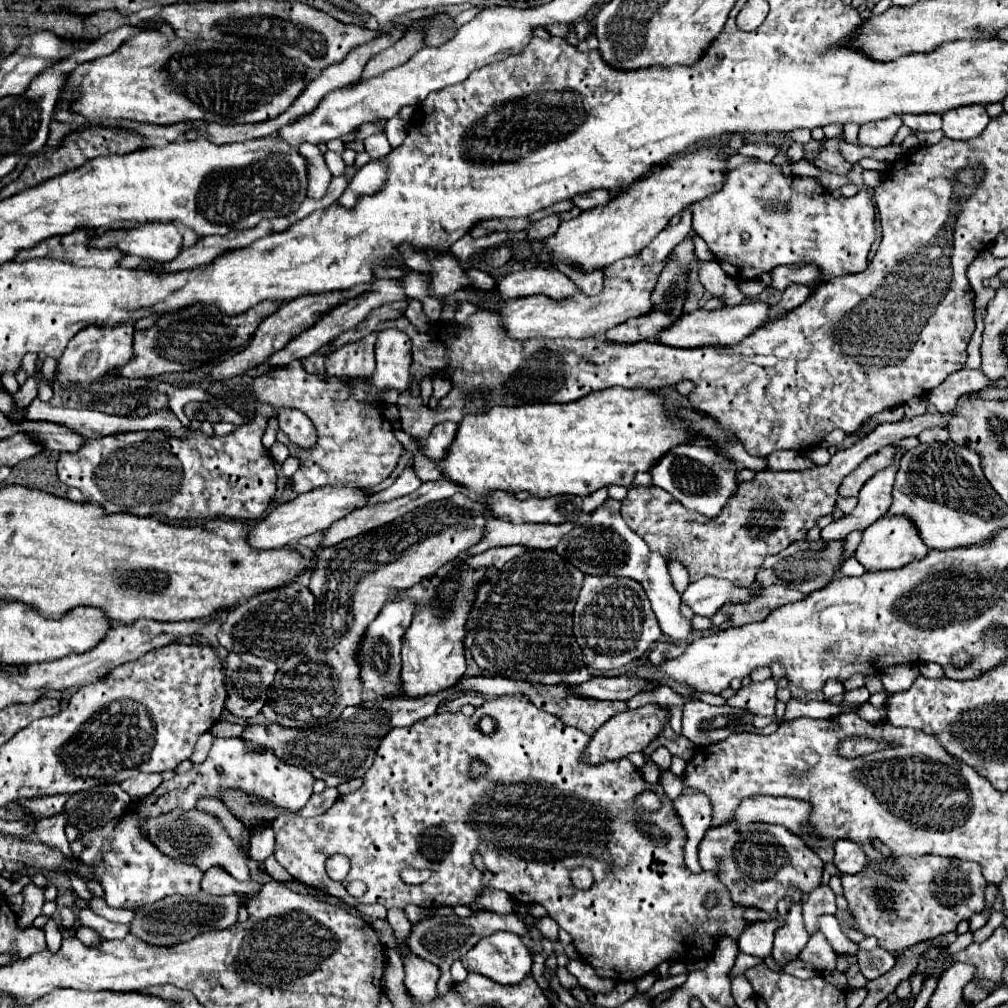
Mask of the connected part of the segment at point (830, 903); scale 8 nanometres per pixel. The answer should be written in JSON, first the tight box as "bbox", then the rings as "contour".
{"bbox":[803,883,837,933],"contour":[[[821,883],[819,887],[815,887],[807,901],[803,903],[803,919],[805,919],[805,925],[809,929],[809,933],[817,931],[817,915],[823,915],[823,913],[831,913],[835,915],[837,913],[837,905],[835,905],[835,893],[829,885]]]}

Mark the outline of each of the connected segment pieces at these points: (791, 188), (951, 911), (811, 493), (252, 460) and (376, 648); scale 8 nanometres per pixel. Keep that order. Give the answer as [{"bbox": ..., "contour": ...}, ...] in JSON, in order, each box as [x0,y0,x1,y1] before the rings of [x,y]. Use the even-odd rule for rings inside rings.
[{"bbox":[691,163,875,281],"contour":[[[771,163],[745,165],[745,169],[729,171],[723,187],[711,197],[693,203],[691,209],[695,233],[705,239],[723,271],[739,281],[757,279],[761,273],[769,273],[773,267],[795,263],[819,265],[823,269],[823,281],[847,273],[861,273],[867,269],[867,255],[875,241],[875,207],[869,193],[857,193],[851,199],[835,199],[817,179],[785,177]]]},{"bbox":[842,855,985,953],"contour":[[[937,855],[925,857],[895,857],[888,860],[904,870],[902,878],[890,877],[885,873],[872,872],[872,868],[857,874],[842,874],[845,899],[849,901],[849,909],[865,935],[875,935],[879,939],[879,947],[885,947],[889,953],[907,949],[919,941],[935,939],[937,935],[949,933],[957,929],[961,919],[969,919],[973,913],[979,913],[985,905],[985,877],[981,875],[981,865],[973,861],[947,859]],[[875,887],[883,887],[887,891],[895,891],[893,911],[883,913],[875,901]]]},{"bbox":[621,413,951,585],"contour":[[[923,413],[913,419],[879,425],[859,443],[837,451],[823,467],[807,471],[759,471],[753,481],[741,483],[717,517],[703,517],[685,509],[665,489],[631,487],[621,501],[621,515],[627,525],[667,561],[679,561],[687,567],[691,581],[703,577],[717,577],[725,581],[739,581],[739,585],[753,585],[759,567],[767,555],[775,555],[791,541],[803,539],[817,521],[835,511],[837,489],[851,471],[855,471],[871,453],[877,453],[889,443],[899,443],[905,437],[919,435],[933,427],[947,429],[951,413]]]},{"bbox":[57,405,317,521],"contour":[[[259,405],[255,411],[247,413],[247,421],[237,425],[229,435],[205,435],[201,429],[187,427],[187,437],[169,437],[165,431],[133,431],[115,433],[101,439],[89,439],[75,453],[61,453],[57,461],[57,473],[61,483],[67,487],[77,487],[87,501],[103,507],[105,513],[131,513],[139,517],[163,515],[169,519],[209,519],[209,517],[229,517],[255,521],[269,507],[275,493],[273,459],[265,451],[261,437],[265,433],[267,419],[278,415],[280,429],[293,445],[309,451],[317,443],[317,431],[299,413],[299,409],[275,409],[273,405]]]},{"bbox":[357,601,415,695],"contour":[[[389,601],[383,605],[375,621],[367,627],[367,633],[363,633],[357,649],[357,661],[361,669],[361,683],[363,689],[373,691],[375,695],[395,695],[399,685],[399,671],[401,671],[401,637],[411,625],[415,613],[415,605],[411,601]]]}]

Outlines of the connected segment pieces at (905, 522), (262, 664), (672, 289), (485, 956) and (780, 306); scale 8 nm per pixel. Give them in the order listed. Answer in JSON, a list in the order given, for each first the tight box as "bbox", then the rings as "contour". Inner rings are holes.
[{"bbox":[855,515,929,571],"contour":[[[885,515],[863,531],[863,541],[859,543],[855,557],[865,565],[867,571],[879,571],[879,569],[883,571],[883,569],[905,567],[911,561],[923,559],[927,553],[929,549],[927,545],[923,545],[923,539],[919,537],[919,531],[915,529],[913,521],[899,515]]]},{"bbox":[225,653,277,719],"contour":[[[229,653],[227,655],[227,665],[225,665],[225,687],[227,687],[227,703],[225,707],[241,717],[241,719],[251,719],[255,717],[261,707],[265,705],[265,699],[267,699],[267,689],[273,681],[277,673],[277,665],[273,661],[267,661],[267,659],[259,659],[251,653]]]},{"bbox":[605,237,697,345],"contour":[[[685,237],[685,241],[681,241],[675,247],[675,251],[671,251],[671,257],[667,257],[663,273],[659,273],[659,281],[655,285],[655,293],[651,295],[651,303],[653,303],[651,313],[645,313],[643,317],[631,317],[631,321],[623,321],[623,323],[615,325],[613,329],[609,329],[605,333],[605,337],[609,341],[623,343],[623,345],[637,343],[637,341],[643,341],[643,339],[655,341],[663,329],[673,325],[683,315],[683,305],[687,301],[687,295],[689,295],[689,271],[693,269],[695,263],[697,263],[697,255],[695,255],[693,239]]]},{"bbox":[461,933,531,985],"contour":[[[493,933],[461,957],[469,973],[485,975],[501,985],[517,985],[531,973],[531,953],[515,933]]]},{"bbox":[769,285,811,321],"contour":[[[789,285],[789,287],[783,291],[781,301],[771,307],[769,321],[773,321],[779,313],[787,313],[787,311],[799,307],[799,305],[809,297],[809,293],[811,293],[811,289],[807,289],[807,285]]]}]

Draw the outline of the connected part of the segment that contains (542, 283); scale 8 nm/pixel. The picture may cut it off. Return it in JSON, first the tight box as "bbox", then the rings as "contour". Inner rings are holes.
{"bbox":[499,267,581,299],"contour":[[[543,267],[509,273],[499,283],[499,293],[503,295],[503,299],[527,297],[537,293],[543,293],[551,299],[567,299],[579,291],[581,289],[565,273],[557,269],[543,269]]]}

